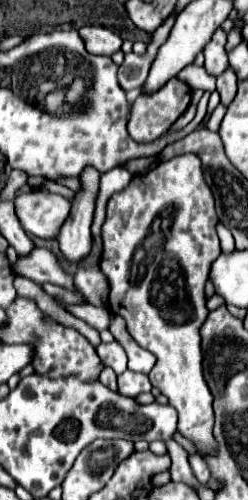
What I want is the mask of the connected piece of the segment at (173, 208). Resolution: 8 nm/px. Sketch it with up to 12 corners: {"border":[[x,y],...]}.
{"border":[[200,158],[112,194],[108,308],[156,356],[178,432],[214,452],[204,286],[220,256]]}

